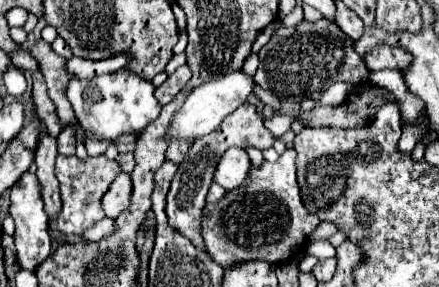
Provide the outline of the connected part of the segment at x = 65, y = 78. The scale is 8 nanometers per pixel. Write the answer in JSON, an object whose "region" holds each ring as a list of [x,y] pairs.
{"region":[[[37,42],[31,50],[31,56],[37,58],[39,68],[45,76],[49,98],[55,104],[55,112],[59,116],[61,126],[77,126],[77,118],[73,114],[73,108],[67,100],[67,86],[69,86],[69,74],[65,66],[65,58],[53,54],[51,46],[47,42]]]}

